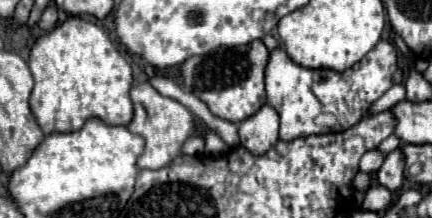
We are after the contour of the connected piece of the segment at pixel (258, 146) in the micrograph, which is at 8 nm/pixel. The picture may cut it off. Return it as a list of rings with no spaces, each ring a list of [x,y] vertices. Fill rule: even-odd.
[[[265,104],[259,112],[243,120],[239,124],[239,138],[251,154],[265,154],[271,146],[275,146],[279,140],[279,114],[275,108]]]

